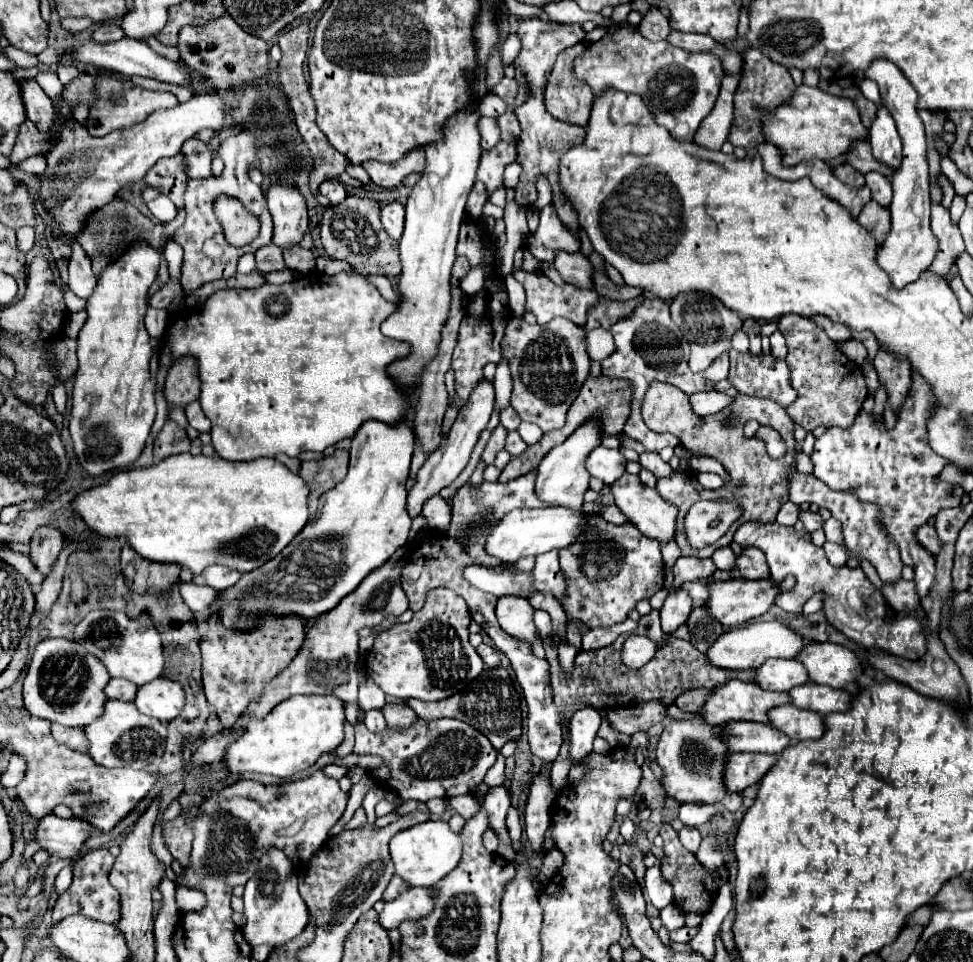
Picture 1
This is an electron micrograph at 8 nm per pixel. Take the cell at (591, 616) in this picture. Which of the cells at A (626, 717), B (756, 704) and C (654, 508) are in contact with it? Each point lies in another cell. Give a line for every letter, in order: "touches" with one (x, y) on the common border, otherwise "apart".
A: apart
B: apart
C: touches (645, 534)

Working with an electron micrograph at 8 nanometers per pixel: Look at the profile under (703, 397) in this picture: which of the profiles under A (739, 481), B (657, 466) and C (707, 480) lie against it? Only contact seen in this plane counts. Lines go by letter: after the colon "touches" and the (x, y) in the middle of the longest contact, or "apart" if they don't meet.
A: touches (707, 414)
B: apart
C: apart

